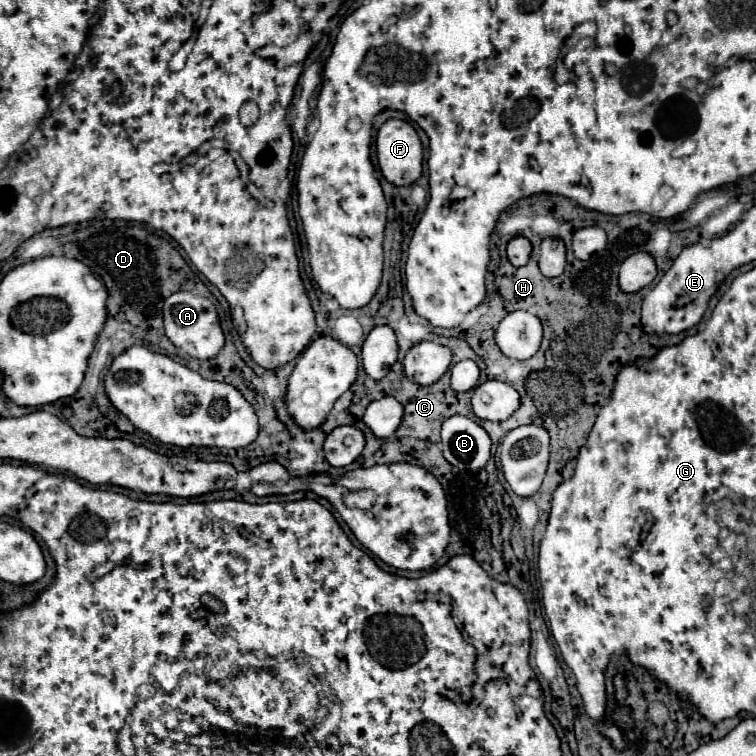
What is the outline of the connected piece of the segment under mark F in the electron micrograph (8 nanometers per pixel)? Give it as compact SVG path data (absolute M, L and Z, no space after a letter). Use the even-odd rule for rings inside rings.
M388 119L376 137L378 165L386 181L408 187L422 175L422 141L416 129L402 119Z

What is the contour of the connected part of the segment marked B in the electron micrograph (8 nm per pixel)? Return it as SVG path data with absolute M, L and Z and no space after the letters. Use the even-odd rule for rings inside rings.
M454 415L442 423L442 453L448 463L462 471L482 469L490 459L492 441L470 417Z

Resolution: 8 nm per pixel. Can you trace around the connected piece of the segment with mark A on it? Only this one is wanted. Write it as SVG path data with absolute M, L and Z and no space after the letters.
M180 291L170 295L164 301L164 327L168 339L182 351L186 351L190 357L196 359L214 359L218 351L224 347L224 333L218 321L216 307L210 299L202 295L194 295L190 291Z

